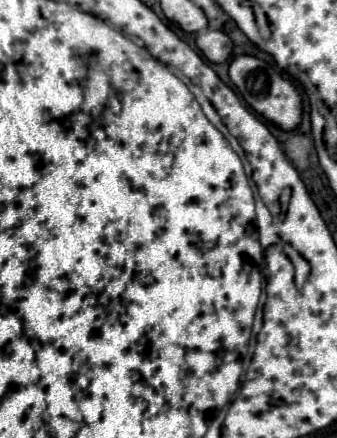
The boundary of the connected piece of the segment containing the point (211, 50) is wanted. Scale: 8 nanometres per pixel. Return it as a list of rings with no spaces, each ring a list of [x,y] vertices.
[[[202,30],[198,32],[196,46],[210,62],[226,62],[232,54],[232,40],[220,30]]]

